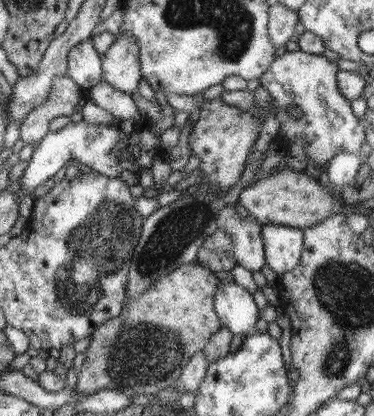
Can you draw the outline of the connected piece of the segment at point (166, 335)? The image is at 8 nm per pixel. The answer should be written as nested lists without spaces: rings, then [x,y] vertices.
[[[197,263],[184,264],[167,275],[161,276],[151,287],[132,300],[125,301],[121,313],[97,326],[90,335],[89,347],[84,351],[85,360],[77,373],[75,388],[78,394],[92,394],[101,389],[119,391],[131,397],[156,394],[163,389],[177,389],[177,379],[189,360],[202,351],[209,338],[223,327],[214,310],[215,290],[220,284],[212,270]]]

